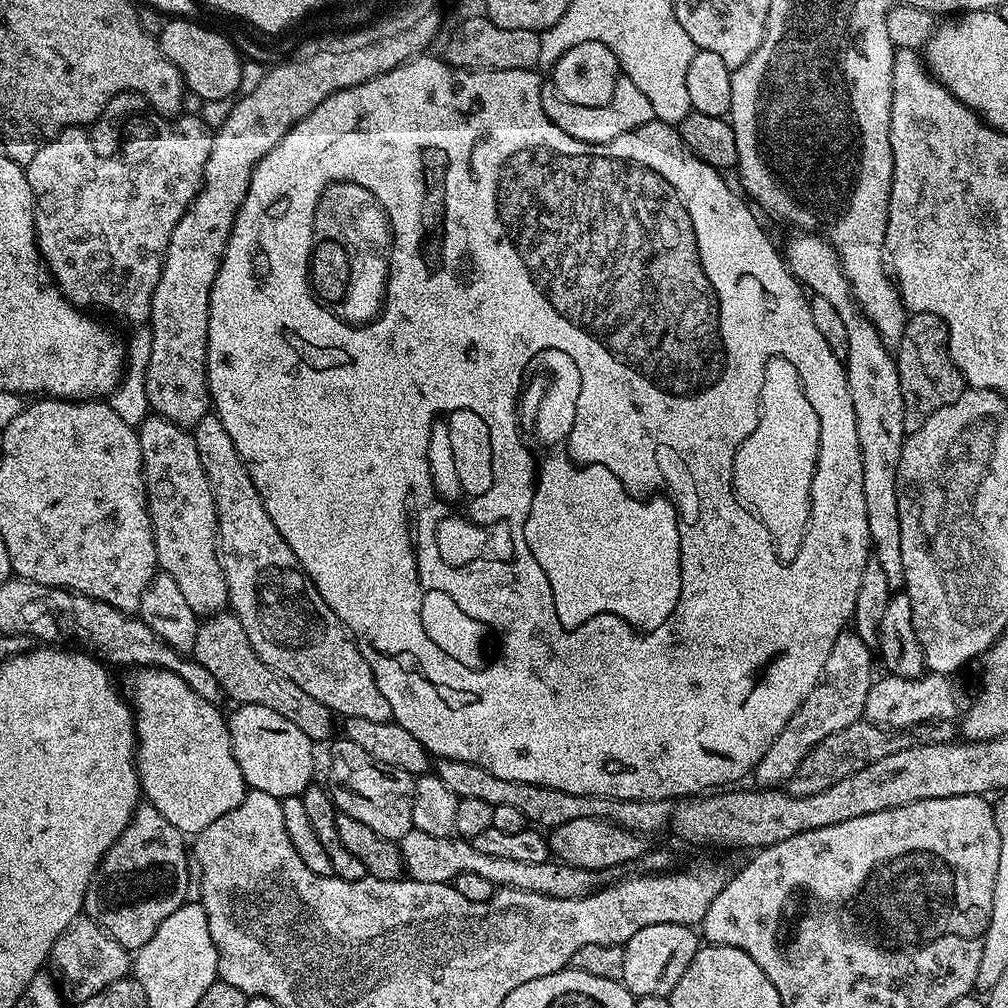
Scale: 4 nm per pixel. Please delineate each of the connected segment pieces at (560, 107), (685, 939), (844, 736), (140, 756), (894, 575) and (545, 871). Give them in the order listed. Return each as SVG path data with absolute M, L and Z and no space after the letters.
M621 75L614 86L613 97L604 106L576 106L559 95L552 82L540 85L542 94L542 110L550 122L554 122L557 132L570 134L570 138L578 138L587 144L605 144L627 132L634 132L638 126L649 124L654 118L654 106L650 106L650 98L630 82L630 78Z
M662 922L659 926L646 926L643 930L638 930L638 934L634 934L634 938L630 938L622 946L624 987L635 997L646 994L671 996L674 986L678 986L678 978L686 974L686 966L694 962L694 954L702 947L701 937L697 933L696 937L692 932L695 931L689 925L670 922Z
M857 722L830 734L830 738L822 738L818 746L814 746L806 754L802 766L788 779L786 791L792 796L809 796L819 794L822 790L830 790L842 778L850 778L850 774L858 774L858 770L866 770L878 758L886 758L886 754L894 754L903 748L911 748L914 740L904 730L889 730L876 724Z
M137 667L133 672L128 680L126 699L136 717L136 772L140 776L143 799L154 805L158 814L182 833L206 830L210 822L222 818L222 814L230 814L230 810L242 802L246 791L242 770L238 770L238 762L234 762L225 713L220 713L217 705L206 702L206 698L190 690L178 674L164 668Z
M797 231L782 244L784 263L787 264L792 275L800 281L805 289L810 290L812 296L821 296L837 311L845 326L846 336L849 338L849 352L846 359L848 373L848 389L850 402L854 402L854 414L858 422L858 446L862 450L862 495L866 497L866 526L870 526L870 548L874 559L882 565L886 578L890 578L893 590L904 588L904 571L902 570L902 522L898 522L898 462L902 454L902 446L906 439L904 430L904 411L902 410L902 390L898 382L895 355L890 351L880 337L880 332L868 321L868 317L860 311L860 305L852 297L852 287L844 273L844 265L840 263L840 256L830 246L830 242L814 232Z
M412 828L398 843L404 859L405 873L418 882L452 884L458 874L482 874L482 878L487 878L497 889L530 890L534 894L546 894L550 898L589 896L602 884L601 873L575 868L552 858L546 862L513 862L510 858L493 858L491 854L481 854L474 850L472 841L455 834L439 836Z

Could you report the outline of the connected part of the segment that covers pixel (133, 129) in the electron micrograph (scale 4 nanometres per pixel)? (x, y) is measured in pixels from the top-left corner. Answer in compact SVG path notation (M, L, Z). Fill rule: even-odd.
M187 114L171 118L167 123L137 118L128 125L126 139L123 141L119 154L110 158L102 158L98 154L94 154L94 150L88 145L87 135L72 135L76 134L69 134L67 131L59 132L53 140L42 146L42 150L38 150L38 154L34 154L34 158L30 158L30 162L26 166L32 200L36 204L36 247L40 250L43 267L46 269L47 275L49 272L56 279L53 280L55 287L59 288L60 293L77 308L81 310L101 308L104 312L113 312L114 315L121 316L122 319L136 324L132 326L143 325L140 323L143 320L145 323L152 314L152 295L158 286L158 278L160 277L164 252L170 242L170 234L193 198L200 193L201 186L204 185L204 167L206 160L210 158L213 129L211 127L208 129L198 117L187 116Z

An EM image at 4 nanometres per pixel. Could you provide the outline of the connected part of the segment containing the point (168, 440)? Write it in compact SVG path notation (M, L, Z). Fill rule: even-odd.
M149 414L138 426L138 431L148 495L148 513L154 530L156 563L159 571L170 574L174 582L178 582L178 590L182 590L186 603L189 604L190 610L196 612L197 617L214 616L229 607L228 587L226 574L220 565L214 494L210 490L210 482L204 469L204 457L198 454L195 435L181 424L175 424L155 414Z

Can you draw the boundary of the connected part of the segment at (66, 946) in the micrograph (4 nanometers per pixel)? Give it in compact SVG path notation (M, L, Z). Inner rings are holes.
M77 918L69 928L62 930L62 934L58 934L58 942L54 942L52 947L50 964L56 967L55 975L62 985L63 995L69 1001L79 1002L125 979L130 972L130 952L102 926L87 918Z

